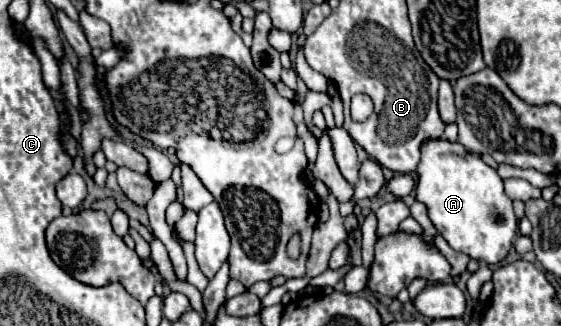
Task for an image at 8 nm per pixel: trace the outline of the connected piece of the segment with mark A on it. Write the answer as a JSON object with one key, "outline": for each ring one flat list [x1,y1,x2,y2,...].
{"outline":[[428,138,420,146,420,164,416,174,416,200,428,208,432,224,450,244,450,248,464,252,470,258,478,258,482,264,496,264,506,258,518,230,518,220,512,210,512,200,504,194,502,178,494,168,490,168,480,156,468,152,458,140,450,142,446,138]]}

